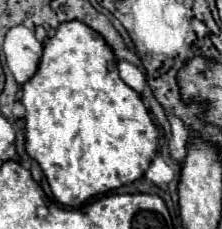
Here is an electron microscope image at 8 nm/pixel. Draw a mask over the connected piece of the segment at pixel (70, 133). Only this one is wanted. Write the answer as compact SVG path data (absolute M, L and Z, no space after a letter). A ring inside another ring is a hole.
M77 20L61 24L55 36L45 42L37 72L21 86L19 102L25 108L25 150L45 172L57 202L65 206L79 208L97 194L139 180L157 154L157 126L139 94L119 78L117 58L101 34Z

